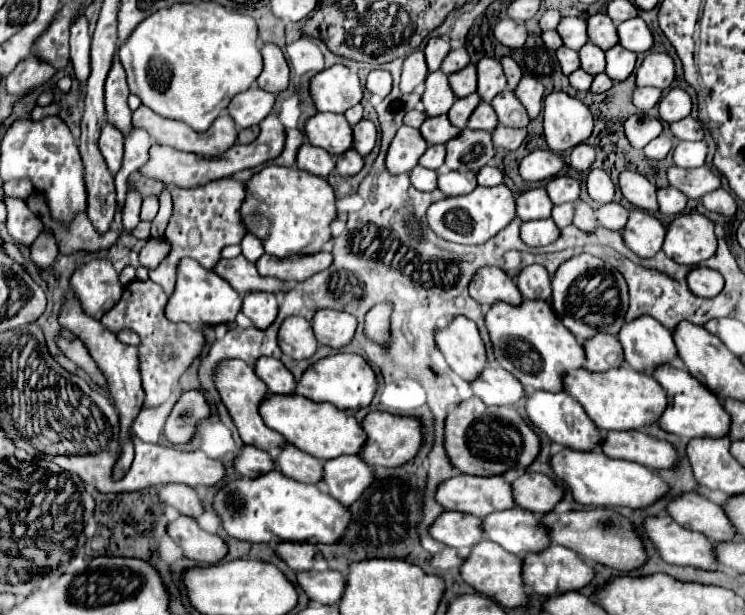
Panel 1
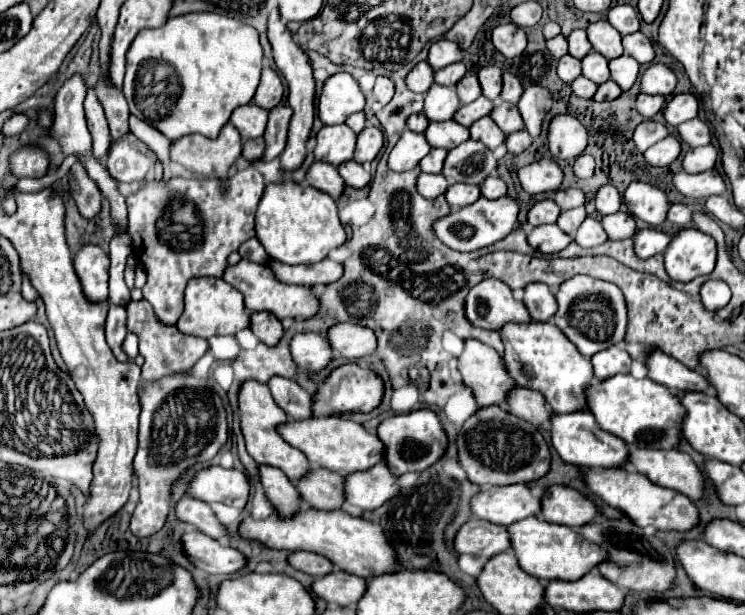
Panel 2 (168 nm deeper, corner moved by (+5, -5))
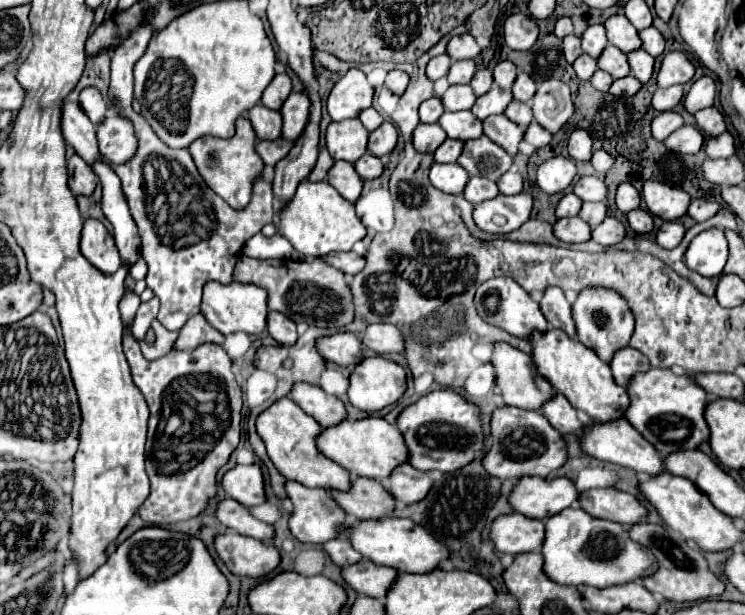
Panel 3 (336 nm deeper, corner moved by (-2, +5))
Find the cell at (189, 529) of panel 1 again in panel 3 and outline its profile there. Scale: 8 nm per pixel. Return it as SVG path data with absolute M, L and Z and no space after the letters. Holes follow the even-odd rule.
M228 532L216 536L216 552L232 574L262 578L280 564L280 552L274 544Z

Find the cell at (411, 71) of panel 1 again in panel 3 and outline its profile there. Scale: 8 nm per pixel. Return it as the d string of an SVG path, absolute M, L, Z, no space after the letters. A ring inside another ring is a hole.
M442 54L442 56L432 58L432 60L428 62L428 66L426 66L426 74L428 74L428 78L434 82L434 80L446 76L448 70L450 70L450 64L452 64L452 60L450 60L448 54Z

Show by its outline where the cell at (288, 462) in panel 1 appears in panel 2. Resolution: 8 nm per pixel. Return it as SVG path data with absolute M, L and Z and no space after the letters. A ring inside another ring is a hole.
M311 468L305 480L295 484L305 506L333 510L343 506L343 476L325 468Z

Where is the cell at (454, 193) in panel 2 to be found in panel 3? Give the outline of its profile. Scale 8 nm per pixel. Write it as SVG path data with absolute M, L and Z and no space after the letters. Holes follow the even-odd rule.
M470 178L470 182L466 184L464 190L464 198L472 204L480 204L486 200L492 200L500 194L496 182L488 182L486 178Z

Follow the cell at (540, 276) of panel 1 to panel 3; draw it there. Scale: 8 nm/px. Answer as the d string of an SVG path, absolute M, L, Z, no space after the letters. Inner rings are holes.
M548 288L544 292L544 298L540 302L542 314L548 320L550 328L558 328L564 330L570 338L576 338L576 326L572 320L572 308L568 304L568 300L564 298L564 292L560 288Z

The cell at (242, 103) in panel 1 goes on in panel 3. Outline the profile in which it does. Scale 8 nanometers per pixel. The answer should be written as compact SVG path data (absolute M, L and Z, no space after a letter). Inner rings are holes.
M256 104L248 112L248 118L260 140L276 140L282 136L282 114L280 112L266 110L266 106Z

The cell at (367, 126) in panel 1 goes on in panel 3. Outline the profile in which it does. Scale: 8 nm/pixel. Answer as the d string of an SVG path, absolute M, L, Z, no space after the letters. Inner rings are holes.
M382 122L380 128L376 128L374 132L370 132L370 140L368 140L368 150L374 156L388 156L398 142L398 130L394 124L390 122Z

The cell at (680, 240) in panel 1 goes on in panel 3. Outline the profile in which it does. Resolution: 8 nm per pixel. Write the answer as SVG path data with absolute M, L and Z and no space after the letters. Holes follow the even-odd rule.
M722 230L700 232L686 250L686 266L702 276L720 276L728 258L728 242Z

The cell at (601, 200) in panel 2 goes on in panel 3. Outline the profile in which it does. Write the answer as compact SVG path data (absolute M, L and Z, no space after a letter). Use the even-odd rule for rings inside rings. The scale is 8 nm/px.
M628 182L620 184L616 192L616 206L622 214L628 214L628 210L640 208L640 192L636 192L636 188Z

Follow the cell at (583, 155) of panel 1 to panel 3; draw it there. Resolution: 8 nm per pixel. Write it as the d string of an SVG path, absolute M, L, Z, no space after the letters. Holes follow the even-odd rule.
M596 150L592 156L592 166L596 172L606 172L612 168L612 156L604 150Z

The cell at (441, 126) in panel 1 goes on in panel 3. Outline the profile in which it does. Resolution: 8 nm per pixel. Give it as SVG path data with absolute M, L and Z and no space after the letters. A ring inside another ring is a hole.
M470 110L444 112L438 124L444 128L448 138L472 140L472 138L480 138L484 134L482 132L482 122Z

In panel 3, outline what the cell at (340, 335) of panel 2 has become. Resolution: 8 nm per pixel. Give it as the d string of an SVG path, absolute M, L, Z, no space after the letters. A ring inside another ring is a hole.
M370 324L368 330L362 334L362 342L376 354L404 352L404 336L392 324Z

